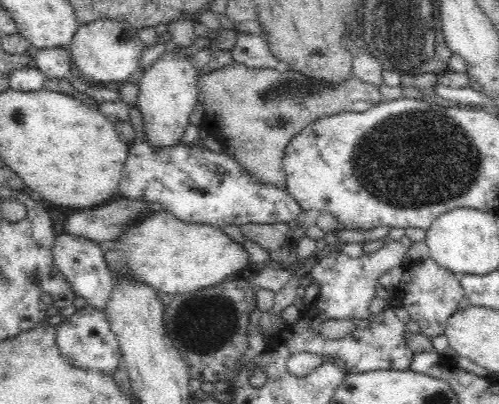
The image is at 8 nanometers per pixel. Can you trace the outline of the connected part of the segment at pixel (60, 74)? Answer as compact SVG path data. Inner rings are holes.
M49 48L37 50L34 56L36 68L49 79L66 79L74 71L70 50L65 48Z

